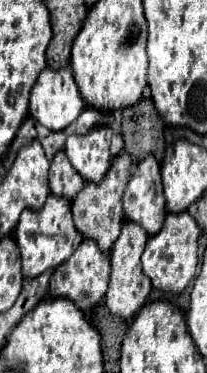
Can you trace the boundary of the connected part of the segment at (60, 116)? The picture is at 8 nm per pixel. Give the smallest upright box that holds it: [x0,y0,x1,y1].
[29,68,85,130]

